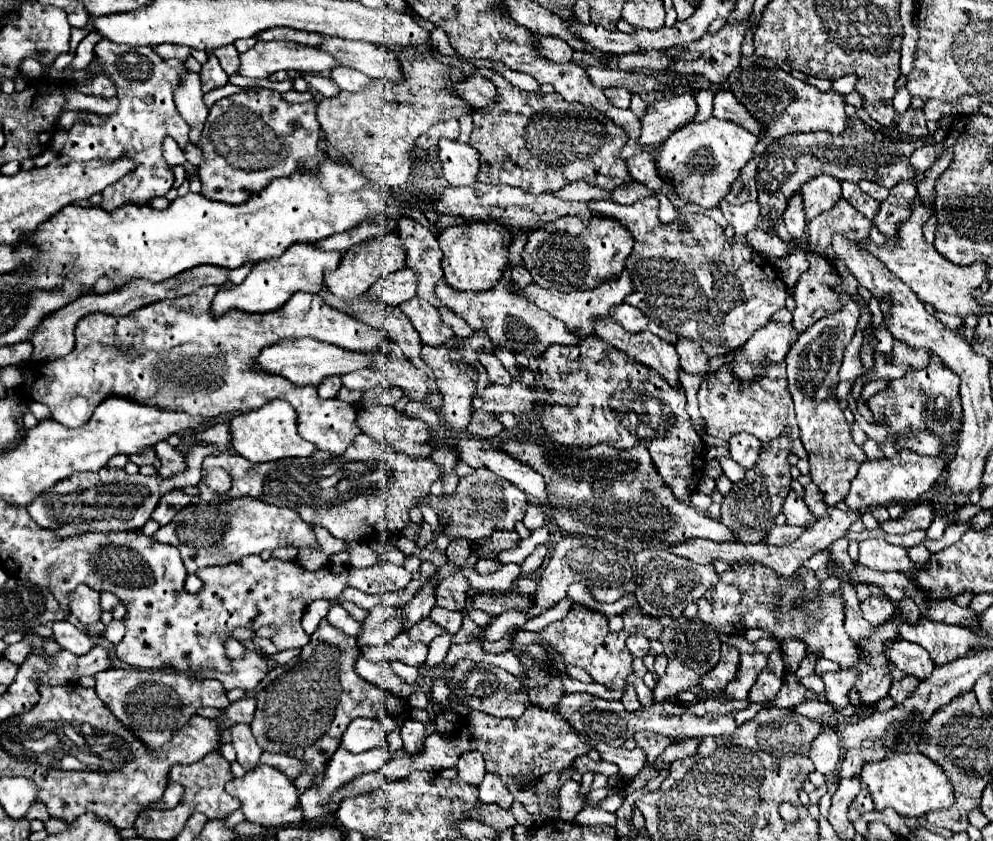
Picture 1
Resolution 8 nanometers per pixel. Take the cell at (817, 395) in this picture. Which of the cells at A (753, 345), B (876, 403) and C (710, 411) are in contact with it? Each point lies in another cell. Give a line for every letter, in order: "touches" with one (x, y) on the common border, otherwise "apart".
A: touches (790, 348)
B: apart
C: touches (791, 398)

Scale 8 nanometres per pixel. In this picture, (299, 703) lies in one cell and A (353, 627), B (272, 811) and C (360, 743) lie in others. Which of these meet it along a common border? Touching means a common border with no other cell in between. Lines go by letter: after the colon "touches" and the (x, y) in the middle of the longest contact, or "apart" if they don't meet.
A: touches (340, 629)
B: touches (295, 788)
C: touches (350, 723)

